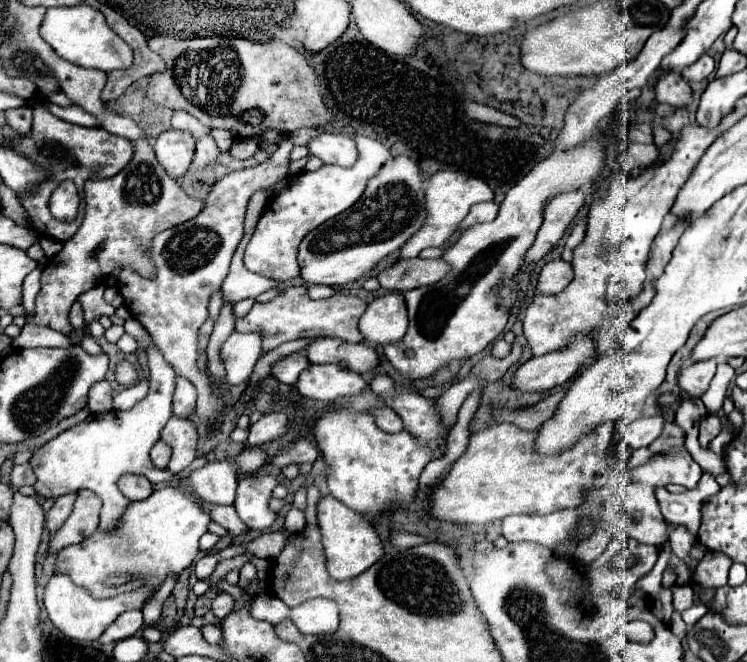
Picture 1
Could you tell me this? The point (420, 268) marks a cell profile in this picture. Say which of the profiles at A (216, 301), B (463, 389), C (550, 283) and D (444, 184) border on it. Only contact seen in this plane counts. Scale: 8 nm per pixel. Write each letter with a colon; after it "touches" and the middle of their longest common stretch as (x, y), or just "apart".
A: apart
B: apart
C: apart
D: touches (407, 259)

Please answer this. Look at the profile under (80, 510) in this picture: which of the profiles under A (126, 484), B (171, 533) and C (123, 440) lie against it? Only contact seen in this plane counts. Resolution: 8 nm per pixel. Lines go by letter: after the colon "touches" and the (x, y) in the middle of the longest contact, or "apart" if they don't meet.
A: apart
B: touches (78, 543)
C: touches (99, 500)

